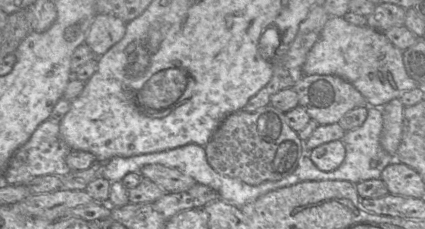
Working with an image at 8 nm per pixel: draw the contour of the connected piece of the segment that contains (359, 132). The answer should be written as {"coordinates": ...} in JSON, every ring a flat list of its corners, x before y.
{"coordinates":[[368,106,368,114,364,123,353,130,345,132,341,139,346,150,345,159,341,165,329,173,322,174,327,180,346,180,354,184,379,179,386,166,393,162,394,157,387,153,380,144,380,135,383,127,382,106]]}

